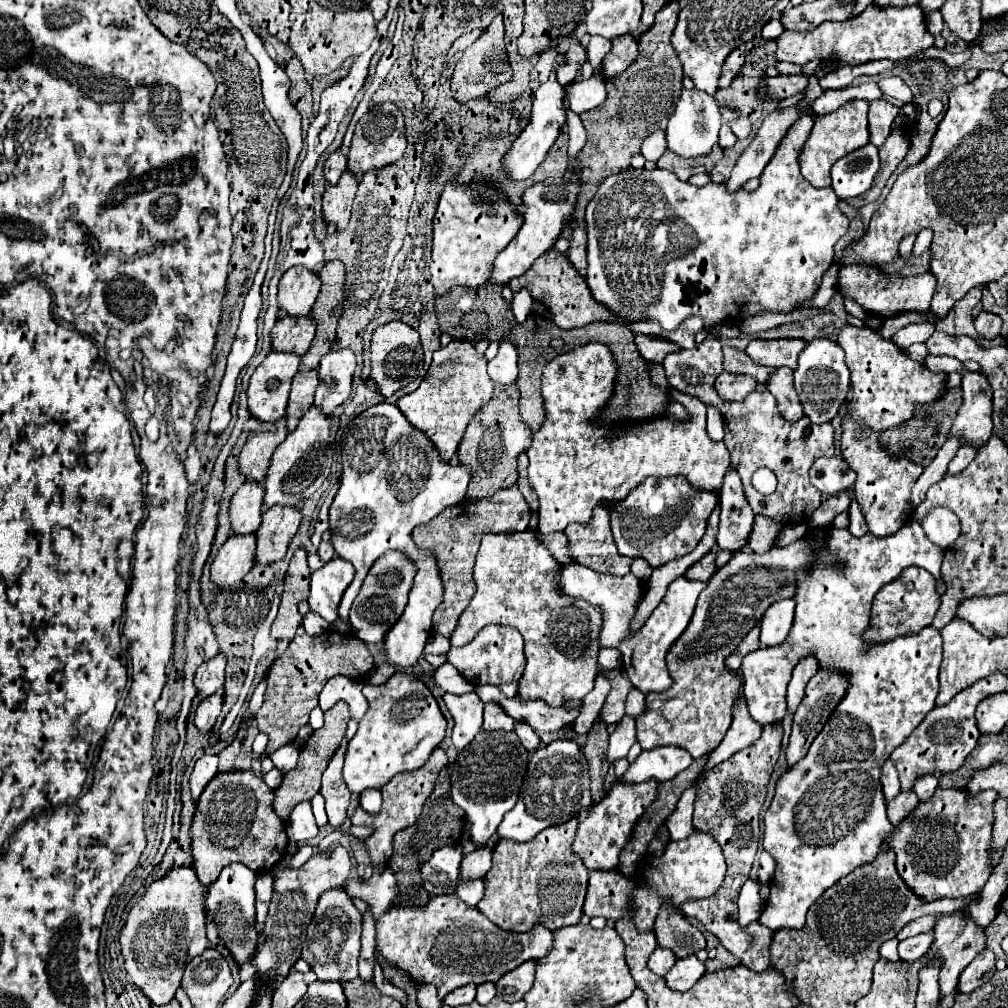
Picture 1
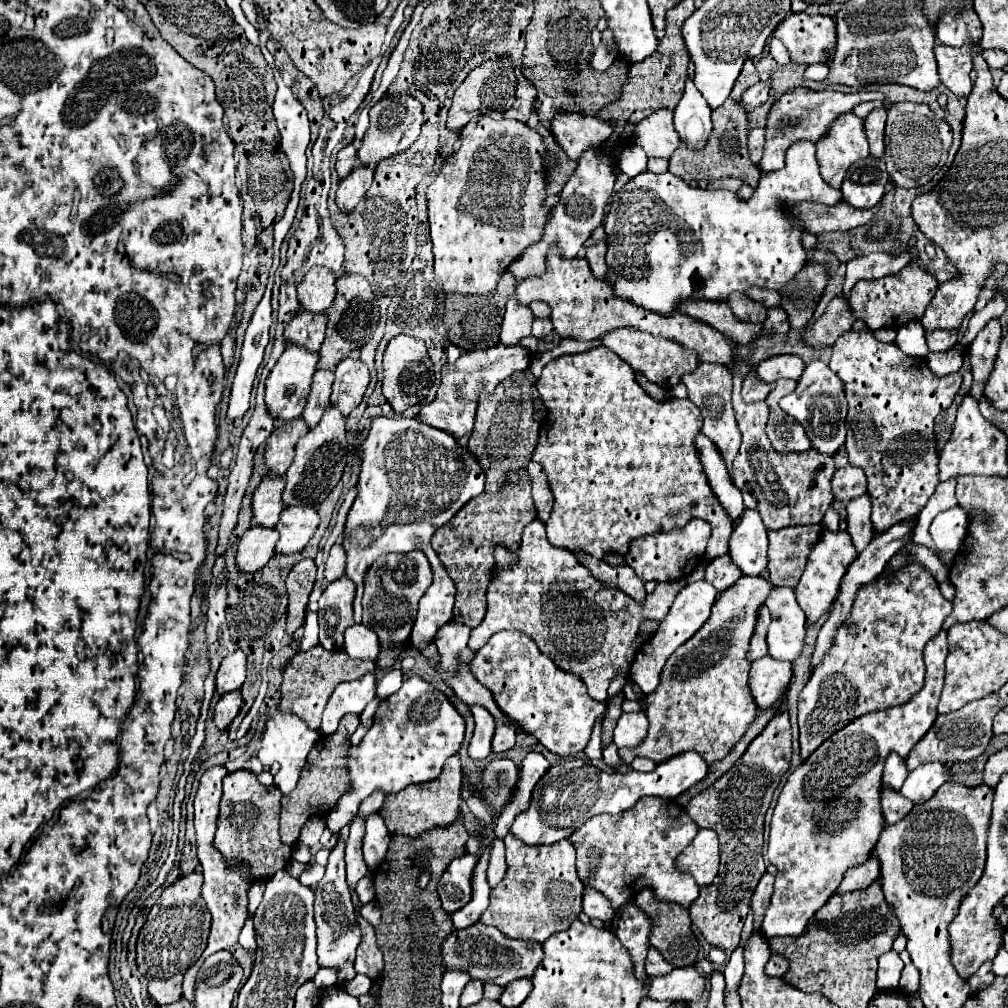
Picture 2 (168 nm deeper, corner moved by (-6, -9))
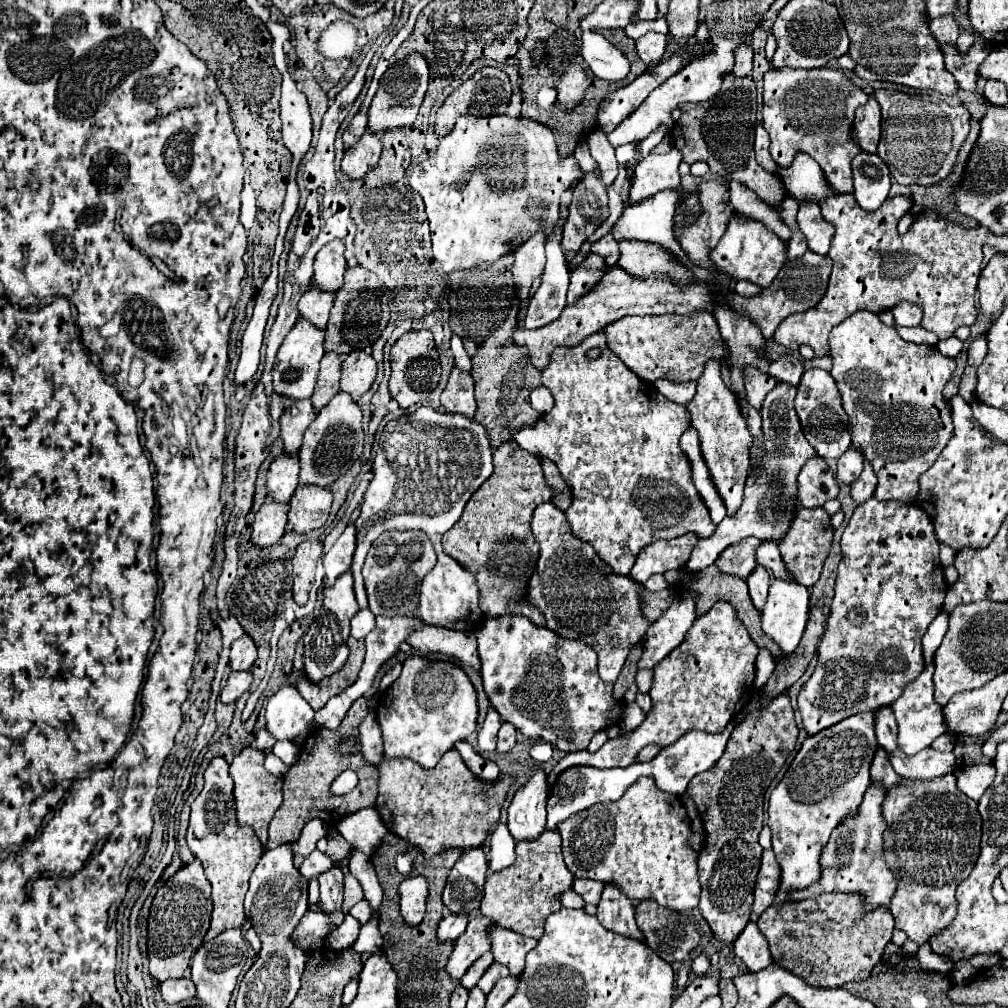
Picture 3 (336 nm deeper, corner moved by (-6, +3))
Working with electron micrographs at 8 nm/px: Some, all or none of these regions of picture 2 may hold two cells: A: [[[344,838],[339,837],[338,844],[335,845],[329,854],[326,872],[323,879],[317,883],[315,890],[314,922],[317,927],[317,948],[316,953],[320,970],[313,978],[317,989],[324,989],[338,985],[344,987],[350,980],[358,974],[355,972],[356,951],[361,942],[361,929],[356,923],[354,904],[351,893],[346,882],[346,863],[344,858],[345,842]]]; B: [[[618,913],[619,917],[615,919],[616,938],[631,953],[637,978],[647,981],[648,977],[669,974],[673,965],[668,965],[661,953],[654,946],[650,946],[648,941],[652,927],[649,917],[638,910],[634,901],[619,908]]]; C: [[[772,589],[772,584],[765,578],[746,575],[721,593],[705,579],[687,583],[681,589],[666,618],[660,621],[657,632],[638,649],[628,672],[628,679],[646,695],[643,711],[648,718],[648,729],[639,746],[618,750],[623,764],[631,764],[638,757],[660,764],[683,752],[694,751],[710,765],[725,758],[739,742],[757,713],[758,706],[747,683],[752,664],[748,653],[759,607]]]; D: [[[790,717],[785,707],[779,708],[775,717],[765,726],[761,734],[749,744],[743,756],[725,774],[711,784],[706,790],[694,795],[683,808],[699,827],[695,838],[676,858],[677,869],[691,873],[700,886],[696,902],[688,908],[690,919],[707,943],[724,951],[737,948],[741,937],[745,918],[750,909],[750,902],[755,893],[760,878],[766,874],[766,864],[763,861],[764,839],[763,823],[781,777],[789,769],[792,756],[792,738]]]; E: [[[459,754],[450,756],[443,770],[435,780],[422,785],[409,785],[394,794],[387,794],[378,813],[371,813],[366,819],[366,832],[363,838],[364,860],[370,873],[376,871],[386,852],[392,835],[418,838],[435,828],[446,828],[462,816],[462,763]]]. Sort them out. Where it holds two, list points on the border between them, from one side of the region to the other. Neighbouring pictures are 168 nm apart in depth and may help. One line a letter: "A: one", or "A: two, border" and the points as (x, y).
A: two, border (320, 968), (335, 967), (338, 970), (336, 984)
B: two, border (650, 946), (646, 951), (643, 962), (643, 970), (648, 976)
C: two, border (718, 593), (712, 603), (708, 617), (666, 660), (660, 672), (658, 684), (646, 695)
D: two, border (699, 829), (711, 829), (716, 834), (719, 844), (716, 874), (709, 883), (700, 887)
E: two, border (378, 812), (384, 824), (390, 836)

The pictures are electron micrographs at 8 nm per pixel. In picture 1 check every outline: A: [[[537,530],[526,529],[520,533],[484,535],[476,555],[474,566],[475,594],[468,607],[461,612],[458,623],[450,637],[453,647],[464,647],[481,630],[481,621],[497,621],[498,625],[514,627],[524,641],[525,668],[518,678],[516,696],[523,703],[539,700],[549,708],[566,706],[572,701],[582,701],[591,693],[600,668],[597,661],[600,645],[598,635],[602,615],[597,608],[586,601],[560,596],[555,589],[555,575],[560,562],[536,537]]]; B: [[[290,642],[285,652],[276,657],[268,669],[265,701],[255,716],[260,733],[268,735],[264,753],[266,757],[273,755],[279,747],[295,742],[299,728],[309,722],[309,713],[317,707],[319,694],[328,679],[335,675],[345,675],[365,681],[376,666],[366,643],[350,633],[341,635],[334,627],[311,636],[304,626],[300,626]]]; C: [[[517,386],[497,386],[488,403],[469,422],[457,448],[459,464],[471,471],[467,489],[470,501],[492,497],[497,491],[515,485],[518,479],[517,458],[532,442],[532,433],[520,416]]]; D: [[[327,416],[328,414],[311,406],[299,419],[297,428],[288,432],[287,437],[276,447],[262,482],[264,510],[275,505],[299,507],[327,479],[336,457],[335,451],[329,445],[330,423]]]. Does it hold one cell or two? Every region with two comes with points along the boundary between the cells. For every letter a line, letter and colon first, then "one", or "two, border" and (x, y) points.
A: one
B: one
C: one
D: one

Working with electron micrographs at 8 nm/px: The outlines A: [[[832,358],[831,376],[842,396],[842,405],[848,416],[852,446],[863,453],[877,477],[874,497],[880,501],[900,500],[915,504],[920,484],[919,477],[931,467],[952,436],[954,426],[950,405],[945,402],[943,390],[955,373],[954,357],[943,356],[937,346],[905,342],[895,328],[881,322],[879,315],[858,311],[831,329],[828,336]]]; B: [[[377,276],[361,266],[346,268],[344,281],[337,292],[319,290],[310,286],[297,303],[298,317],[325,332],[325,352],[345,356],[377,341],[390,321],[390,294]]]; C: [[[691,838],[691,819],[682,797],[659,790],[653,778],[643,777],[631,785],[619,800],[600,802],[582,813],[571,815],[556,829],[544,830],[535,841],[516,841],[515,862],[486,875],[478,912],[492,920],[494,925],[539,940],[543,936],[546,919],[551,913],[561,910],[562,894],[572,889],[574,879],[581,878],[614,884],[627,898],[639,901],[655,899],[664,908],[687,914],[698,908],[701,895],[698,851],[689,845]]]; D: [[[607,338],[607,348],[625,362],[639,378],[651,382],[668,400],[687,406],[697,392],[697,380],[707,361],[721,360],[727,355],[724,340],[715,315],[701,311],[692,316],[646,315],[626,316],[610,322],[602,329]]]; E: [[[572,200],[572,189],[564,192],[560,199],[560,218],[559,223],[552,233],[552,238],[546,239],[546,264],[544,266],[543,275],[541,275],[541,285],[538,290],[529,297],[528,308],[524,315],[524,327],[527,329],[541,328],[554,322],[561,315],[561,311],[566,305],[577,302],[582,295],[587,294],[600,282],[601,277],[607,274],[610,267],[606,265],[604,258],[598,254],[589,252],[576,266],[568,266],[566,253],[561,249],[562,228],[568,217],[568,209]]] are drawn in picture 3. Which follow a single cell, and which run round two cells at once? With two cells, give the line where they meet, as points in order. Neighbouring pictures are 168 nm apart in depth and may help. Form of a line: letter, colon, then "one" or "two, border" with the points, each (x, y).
A: one
B: two, border (334, 293), (329, 312), (324, 330)
C: two, border (556, 829), (561, 838), (561, 853), (564, 863), (574, 878)
D: two, border (695, 381), (691, 379), (673, 382), (661, 377), (652, 383)
E: two, border (568, 266), (569, 283), (565, 295), (567, 304)

